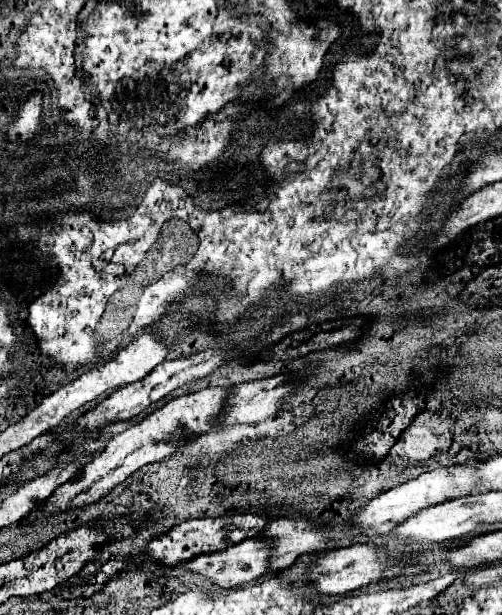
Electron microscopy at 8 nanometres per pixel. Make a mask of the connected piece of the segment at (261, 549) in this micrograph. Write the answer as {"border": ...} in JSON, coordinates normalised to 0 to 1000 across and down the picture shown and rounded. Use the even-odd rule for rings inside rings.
{"border":[[[484,878],[476,885],[464,885],[448,894],[424,898],[424,901],[396,901],[384,911],[361,917],[357,924],[365,924],[369,930],[380,933],[400,933],[408,937],[420,950],[428,950],[432,956],[456,959],[456,956],[472,956],[480,950],[496,950],[512,940],[520,940],[528,933],[528,885],[512,885],[512,878]]]}

